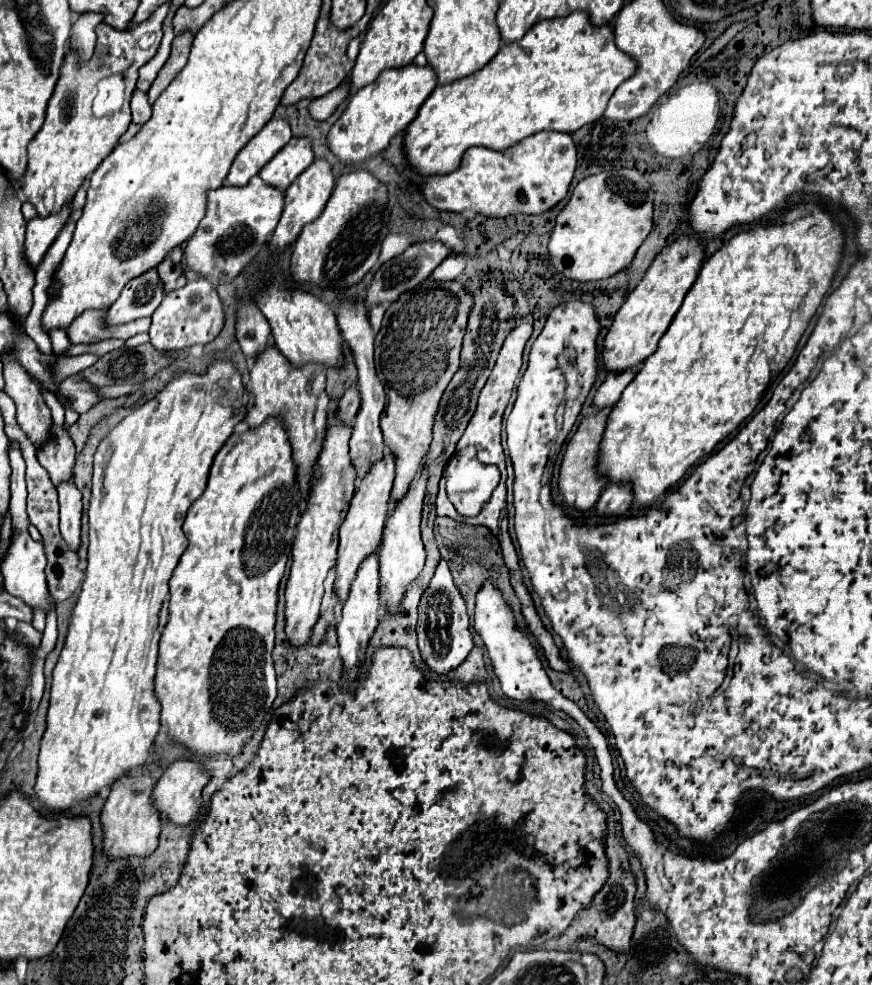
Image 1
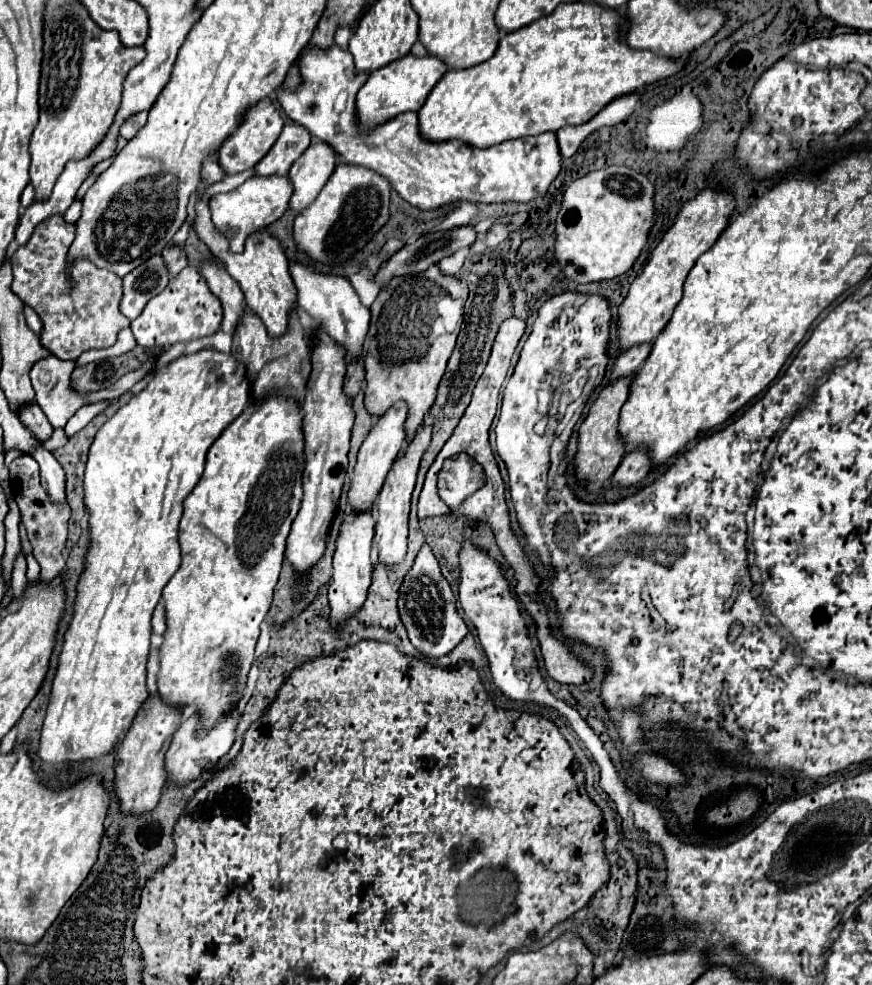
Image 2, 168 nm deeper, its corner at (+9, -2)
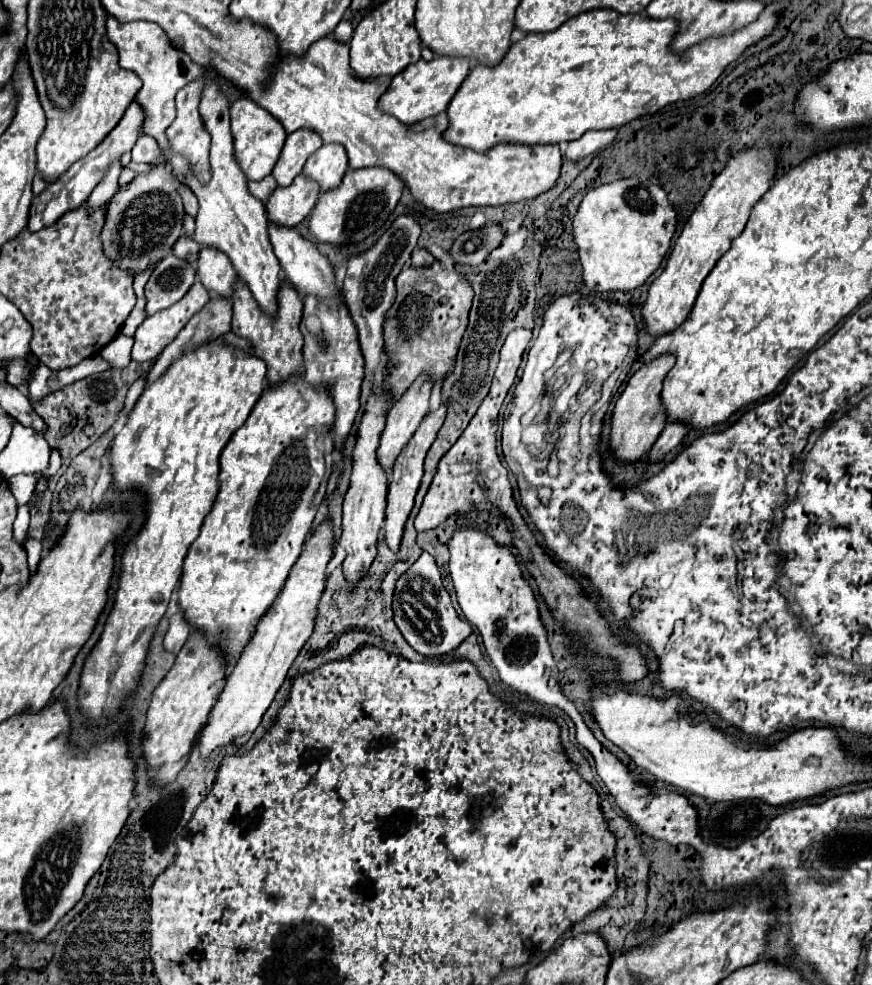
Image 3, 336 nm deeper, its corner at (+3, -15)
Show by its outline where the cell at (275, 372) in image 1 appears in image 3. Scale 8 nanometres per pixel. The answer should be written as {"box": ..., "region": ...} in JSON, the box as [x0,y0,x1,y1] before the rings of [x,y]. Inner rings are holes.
{"box":[232,279,302,385],"region":[[[236,279],[236,293],[232,291],[232,305],[234,305],[234,317],[232,317],[232,331],[240,337],[246,337],[254,343],[254,353],[266,361],[268,365],[268,382],[270,385],[288,379],[290,375],[296,375],[300,371],[302,365],[302,333],[298,329],[300,319],[302,319],[302,297],[298,295],[298,291],[292,291],[292,287],[288,287],[288,283],[280,283],[280,291],[278,291],[278,311],[276,311],[276,319],[268,319],[268,315],[264,315],[260,311],[260,307],[256,307],[256,301],[252,299],[252,291],[248,291],[248,287],[244,287],[244,279]]]}

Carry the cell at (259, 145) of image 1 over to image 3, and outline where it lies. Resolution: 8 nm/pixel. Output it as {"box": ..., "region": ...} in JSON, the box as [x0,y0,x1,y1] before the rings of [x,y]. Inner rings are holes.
{"box":[230,97,286,181],"region":[[[240,97],[230,105],[230,117],[232,117],[232,135],[234,135],[236,159],[244,171],[244,175],[250,181],[264,179],[266,175],[272,173],[272,169],[280,157],[282,145],[286,141],[286,131],[284,131],[282,123],[248,97]]]}

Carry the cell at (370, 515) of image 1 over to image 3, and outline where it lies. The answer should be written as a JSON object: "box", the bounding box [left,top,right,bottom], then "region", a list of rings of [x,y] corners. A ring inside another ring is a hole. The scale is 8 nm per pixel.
{"box":[378,375,434,471],"region":[[[418,375],[408,391],[404,391],[404,395],[396,399],[392,409],[388,411],[386,429],[378,447],[378,461],[386,471],[394,465],[398,453],[410,441],[418,423],[428,413],[432,385],[434,381],[428,375]]]}

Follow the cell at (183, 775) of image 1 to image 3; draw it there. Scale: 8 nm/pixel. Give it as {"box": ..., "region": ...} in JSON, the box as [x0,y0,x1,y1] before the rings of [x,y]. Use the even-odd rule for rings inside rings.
{"box":[198,517,334,755],"region":[[[328,517],[314,527],[280,595],[272,603],[270,611],[262,615],[260,623],[254,629],[252,639],[248,641],[248,647],[244,647],[236,667],[226,677],[224,691],[216,701],[206,727],[198,737],[200,755],[208,755],[218,747],[226,747],[228,743],[244,745],[250,739],[252,731],[260,725],[262,715],[270,707],[280,685],[284,683],[286,673],[294,663],[298,651],[304,647],[304,643],[310,639],[314,631],[318,603],[326,587],[326,565],[334,553],[332,549],[334,549],[334,531],[332,531],[332,519]]]}

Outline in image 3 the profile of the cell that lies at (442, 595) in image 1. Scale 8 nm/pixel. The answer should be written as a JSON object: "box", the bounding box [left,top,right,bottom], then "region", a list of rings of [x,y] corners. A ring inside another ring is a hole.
{"box":[394,551,472,657],"region":[[[422,551],[418,561],[398,577],[396,589],[394,589],[394,623],[404,635],[404,639],[422,655],[434,657],[434,655],[444,655],[452,649],[456,649],[470,633],[472,627],[468,621],[460,619],[456,609],[452,607],[450,595],[442,585],[440,571],[436,567],[436,561],[430,553]]]}

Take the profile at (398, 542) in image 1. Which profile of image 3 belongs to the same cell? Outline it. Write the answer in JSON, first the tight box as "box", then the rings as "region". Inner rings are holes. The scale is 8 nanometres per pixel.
{"box":[384,403,446,551],"region":[[[442,403],[436,411],[430,411],[420,427],[416,429],[416,433],[412,435],[412,439],[408,441],[408,445],[400,451],[396,463],[394,463],[394,473],[392,473],[392,479],[390,479],[390,489],[388,489],[388,507],[386,507],[386,523],[384,523],[384,531],[386,531],[386,543],[392,551],[398,551],[400,547],[400,539],[402,539],[402,531],[404,531],[404,523],[412,511],[412,505],[414,505],[414,495],[418,491],[418,485],[420,485],[420,479],[422,479],[422,465],[424,465],[424,457],[430,449],[430,445],[434,443],[442,423],[444,423],[444,417],[446,417],[446,403]]]}

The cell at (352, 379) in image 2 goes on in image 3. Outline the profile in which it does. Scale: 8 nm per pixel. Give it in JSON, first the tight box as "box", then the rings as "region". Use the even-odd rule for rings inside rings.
{"box":[342,215,420,373],"region":[[[398,215],[394,223],[382,233],[382,237],[370,249],[348,259],[348,273],[342,285],[342,295],[354,323],[358,325],[360,347],[366,359],[368,373],[374,373],[376,367],[382,363],[382,353],[384,353],[382,325],[386,319],[386,311],[394,305],[396,299],[394,279],[402,271],[404,263],[410,259],[410,253],[416,247],[418,237],[420,237],[420,225],[416,223],[416,219],[410,215]]]}

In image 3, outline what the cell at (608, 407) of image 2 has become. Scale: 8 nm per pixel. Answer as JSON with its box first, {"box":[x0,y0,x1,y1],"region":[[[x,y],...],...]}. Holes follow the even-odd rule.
{"box":[610,355,676,461],"region":[[[660,355],[652,359],[650,363],[642,365],[630,379],[626,389],[622,391],[620,399],[616,401],[614,415],[612,415],[612,435],[610,435],[610,447],[616,451],[616,455],[622,461],[634,461],[642,457],[646,451],[650,451],[652,443],[658,439],[660,431],[666,427],[666,411],[660,403],[660,391],[662,381],[668,375],[668,371],[674,367],[676,359],[674,355]]]}

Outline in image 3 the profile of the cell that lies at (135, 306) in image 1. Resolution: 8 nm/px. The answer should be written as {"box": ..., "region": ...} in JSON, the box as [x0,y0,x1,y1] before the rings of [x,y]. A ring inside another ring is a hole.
{"box":[146,253,196,315],"region":[[[172,253],[152,271],[146,283],[146,313],[152,315],[180,301],[196,281],[196,263],[184,263]]]}

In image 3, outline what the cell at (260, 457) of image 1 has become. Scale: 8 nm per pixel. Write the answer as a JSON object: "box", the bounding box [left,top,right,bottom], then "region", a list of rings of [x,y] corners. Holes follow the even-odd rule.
{"box":[178,373,336,659],"region":[[[302,373],[300,375],[292,375],[292,379],[286,379],[284,383],[266,385],[264,387],[264,391],[262,391],[258,403],[254,405],[252,413],[248,415],[246,423],[232,435],[232,439],[228,441],[228,445],[222,451],[222,457],[220,457],[220,493],[216,497],[216,501],[214,501],[212,511],[206,515],[206,519],[202,523],[198,539],[190,545],[188,555],[184,559],[184,573],[182,573],[182,585],[180,585],[178,601],[180,601],[182,609],[184,609],[186,621],[192,625],[192,629],[204,629],[206,637],[210,639],[210,643],[220,647],[220,651],[224,653],[224,659],[230,659],[230,657],[242,653],[242,649],[246,647],[246,643],[250,641],[250,637],[254,633],[256,623],[268,611],[268,607],[272,605],[272,601],[276,599],[280,589],[284,587],[284,581],[286,581],[292,565],[296,563],[296,559],[298,559],[298,555],[302,551],[306,535],[312,529],[312,521],[316,517],[316,509],[322,503],[324,495],[326,495],[326,487],[328,487],[328,479],[330,479],[328,463],[330,463],[330,469],[332,469],[332,463],[334,463],[334,457],[332,457],[334,449],[336,449],[334,447],[334,437],[332,437],[334,413],[336,413],[336,407],[334,407],[332,397],[328,393],[328,387],[324,383],[322,385],[310,385],[308,381],[304,381]]]}

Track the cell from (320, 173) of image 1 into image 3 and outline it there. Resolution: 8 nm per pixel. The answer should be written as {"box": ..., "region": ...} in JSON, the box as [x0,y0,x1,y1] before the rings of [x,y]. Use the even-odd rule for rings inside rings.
{"box":[304,143,348,193],"region":[[[338,143],[322,145],[304,165],[304,175],[320,183],[322,193],[334,189],[348,171],[348,155]]]}

